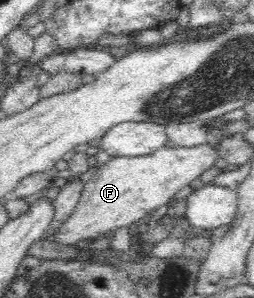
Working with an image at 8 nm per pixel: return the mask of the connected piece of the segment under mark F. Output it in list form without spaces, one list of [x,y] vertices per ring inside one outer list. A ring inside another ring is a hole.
[[[209,143],[193,147],[163,147],[157,152],[134,158],[110,157],[104,166],[91,169],[85,178],[78,206],[54,236],[54,243],[80,246],[111,236],[119,228],[132,229],[162,205],[172,201],[182,188],[215,166],[218,148]]]

